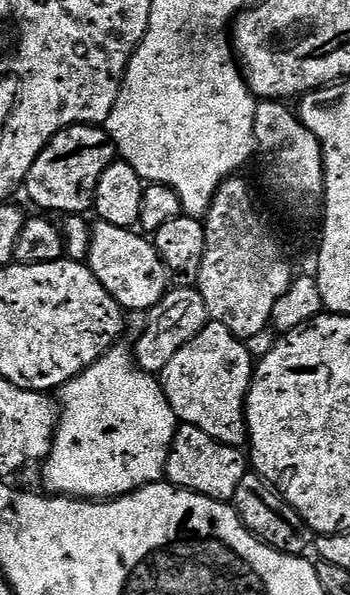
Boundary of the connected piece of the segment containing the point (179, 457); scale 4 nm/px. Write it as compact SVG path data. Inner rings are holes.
M178 425L173 443L169 445L169 455L165 465L165 478L168 485L179 490L189 490L204 498L216 502L232 503L235 492L239 488L239 480L247 472L247 454L244 449L228 446L215 436L207 436L203 428Z

